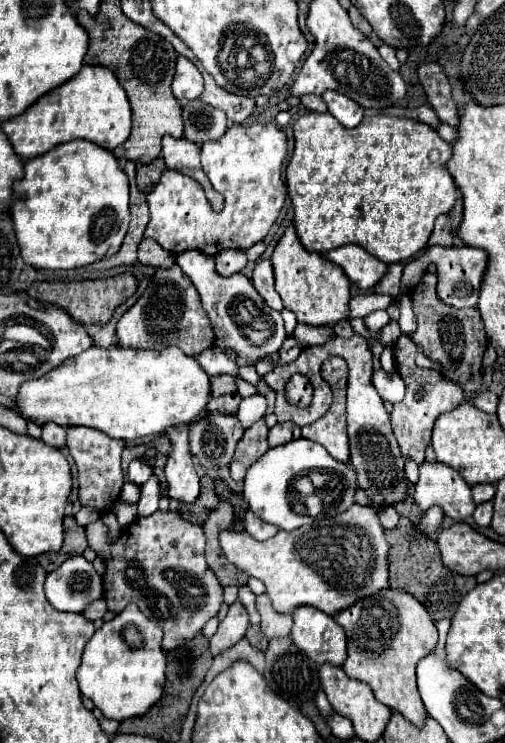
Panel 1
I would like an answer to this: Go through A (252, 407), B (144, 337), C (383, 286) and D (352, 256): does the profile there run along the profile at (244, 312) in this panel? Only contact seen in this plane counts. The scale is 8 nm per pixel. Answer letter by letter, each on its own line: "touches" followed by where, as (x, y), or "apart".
A: apart
B: touches (199, 299)
C: apart
D: apart

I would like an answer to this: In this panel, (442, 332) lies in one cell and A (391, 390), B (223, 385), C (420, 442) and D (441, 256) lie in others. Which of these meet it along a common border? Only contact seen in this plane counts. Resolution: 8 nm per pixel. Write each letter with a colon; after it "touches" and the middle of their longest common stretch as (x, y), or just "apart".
A: apart
B: apart
C: touches (454, 382)
D: touches (445, 302)

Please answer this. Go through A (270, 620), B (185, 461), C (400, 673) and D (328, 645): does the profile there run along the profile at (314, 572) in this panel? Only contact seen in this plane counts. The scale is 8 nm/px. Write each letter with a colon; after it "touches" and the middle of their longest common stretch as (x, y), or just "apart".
A: touches (274, 608)
B: apart
C: touches (361, 599)
D: touches (314, 608)

